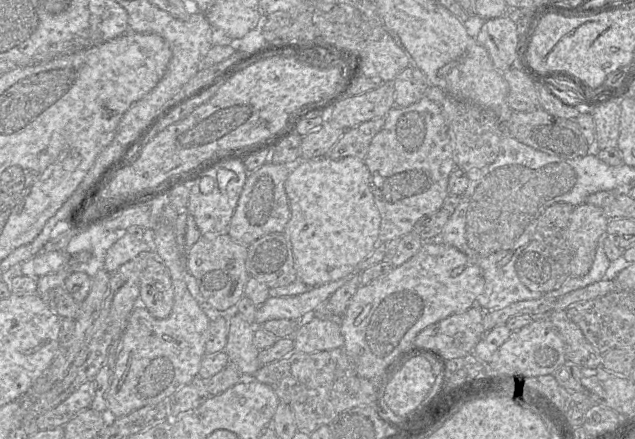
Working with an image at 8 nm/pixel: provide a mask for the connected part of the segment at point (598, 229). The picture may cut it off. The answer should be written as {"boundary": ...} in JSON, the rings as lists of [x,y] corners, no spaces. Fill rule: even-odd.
{"boundary":[[[589,203],[574,206],[567,230],[567,242],[572,250],[571,276],[584,276],[589,272],[608,222],[601,207]]]}

